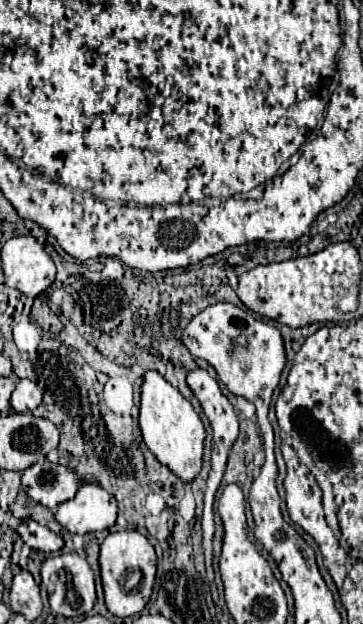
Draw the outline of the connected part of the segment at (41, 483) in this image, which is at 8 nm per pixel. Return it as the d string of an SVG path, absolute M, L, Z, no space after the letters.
M39 461L31 467L27 467L21 475L21 487L23 491L37 503L55 509L61 501L67 501L77 493L79 489L79 477L63 467L55 465L51 461Z

